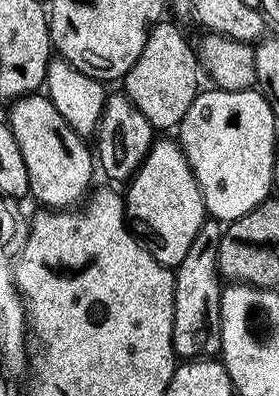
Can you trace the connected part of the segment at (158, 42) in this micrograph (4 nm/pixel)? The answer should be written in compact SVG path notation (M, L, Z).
M158 22L149 32L147 46L143 46L143 54L135 58L135 66L127 70L123 78L123 94L151 122L155 130L161 128L176 129L181 123L183 114L191 110L191 102L195 102L199 91L197 85L197 68L199 72L199 52L189 45L189 40L173 24Z

